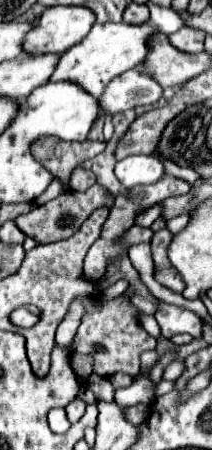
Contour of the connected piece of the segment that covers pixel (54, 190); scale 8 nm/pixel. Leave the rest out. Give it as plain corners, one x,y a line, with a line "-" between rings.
53,180
53,182
49,184
49,188
47,188
47,190
45,190
37,200
35,200
35,204
37,204
37,206
39,206
39,204
47,204
49,200
57,198
61,192
63,192
63,186
61,186
57,180

